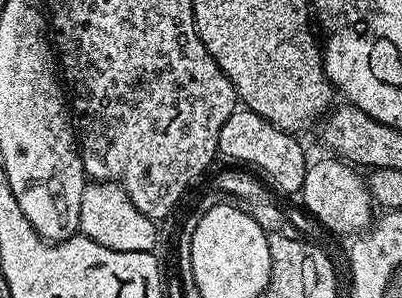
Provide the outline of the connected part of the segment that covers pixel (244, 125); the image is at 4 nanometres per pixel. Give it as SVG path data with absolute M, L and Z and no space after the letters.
M238 110L223 122L223 130L219 130L218 153L226 156L237 166L248 166L258 177L264 178L278 192L300 193L307 167L305 148L298 137L291 132L284 132L275 127L259 114L248 110Z

